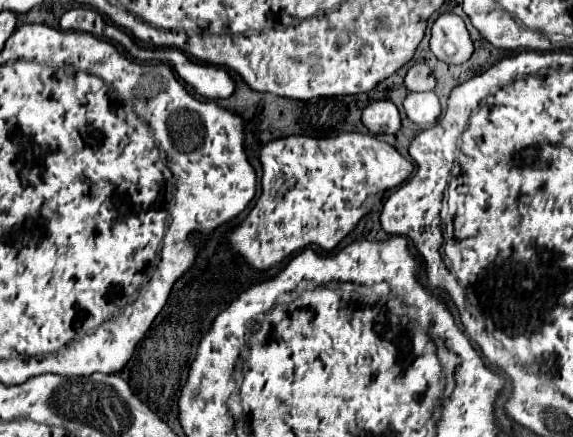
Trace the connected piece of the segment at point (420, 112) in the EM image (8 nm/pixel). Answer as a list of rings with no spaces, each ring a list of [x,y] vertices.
[[[435,91],[427,93],[409,93],[405,99],[405,113],[417,125],[435,125],[441,115],[441,103]]]

